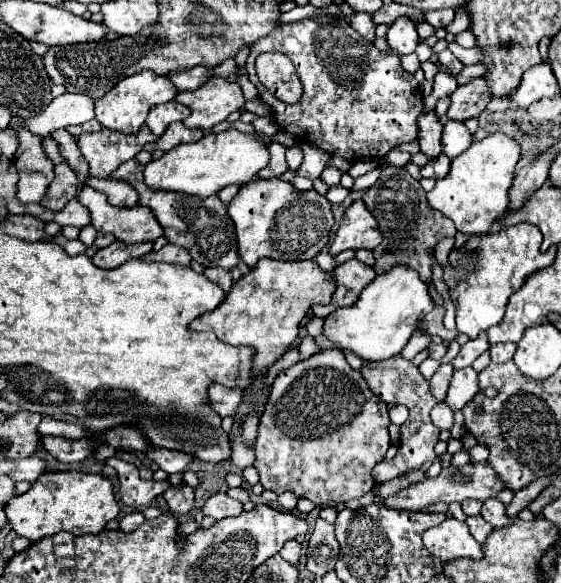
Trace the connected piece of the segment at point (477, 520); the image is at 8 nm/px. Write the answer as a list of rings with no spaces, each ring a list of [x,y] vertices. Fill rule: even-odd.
[[[475,515],[475,517],[467,517],[467,525],[471,529],[471,535],[483,543],[487,539],[487,535],[493,531],[493,525],[489,525],[481,515]]]

